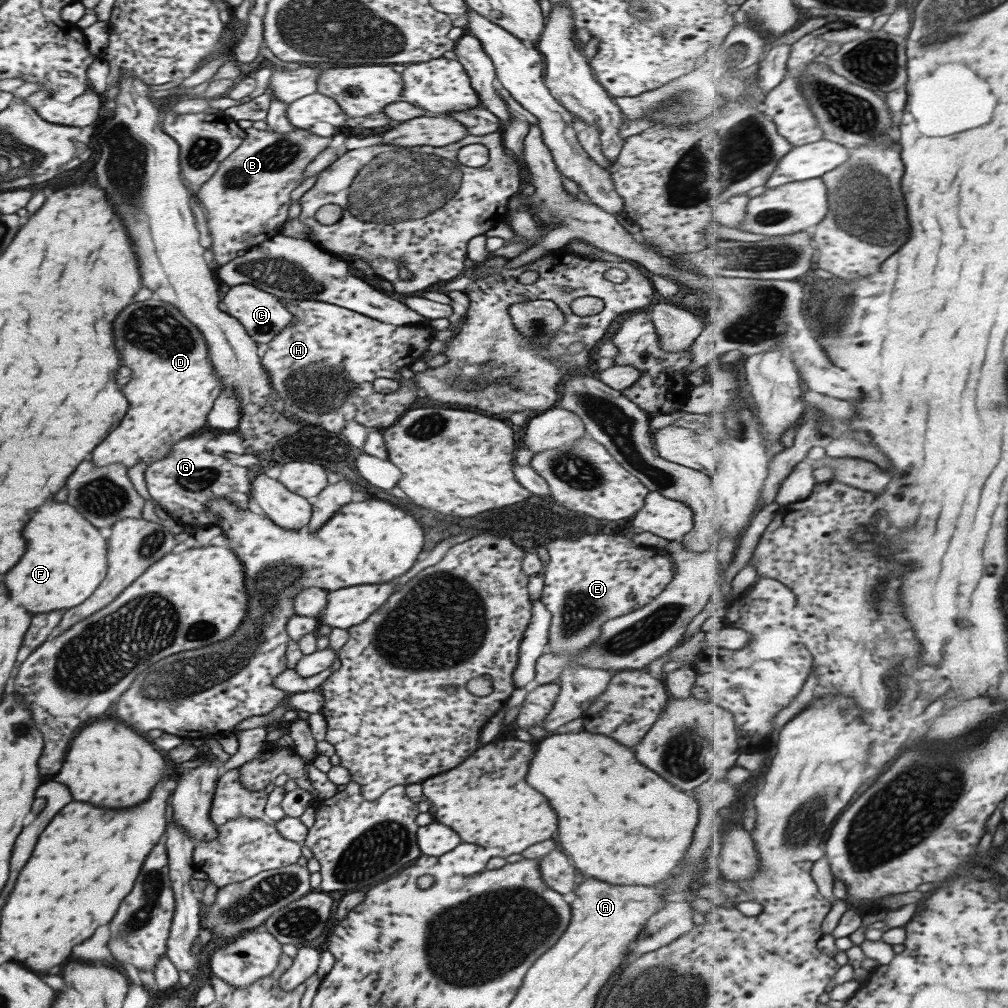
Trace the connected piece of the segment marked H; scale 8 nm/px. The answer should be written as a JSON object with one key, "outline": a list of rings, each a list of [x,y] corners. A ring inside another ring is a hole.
{"outline":[[[289,300],[283,301],[283,306],[293,318],[289,320],[289,324],[285,328],[281,328],[280,332],[277,332],[276,336],[267,343],[267,351],[263,354],[263,358],[260,360],[261,367],[269,373],[269,383],[271,383],[271,389],[277,396],[277,399],[283,405],[285,412],[289,412],[291,415],[300,415],[300,422],[302,424],[315,424],[315,426],[323,426],[327,430],[333,430],[333,432],[341,432],[341,428],[345,425],[345,421],[357,421],[357,423],[362,424],[366,427],[371,427],[373,430],[382,430],[391,426],[401,415],[411,408],[413,401],[419,397],[420,387],[415,384],[413,380],[405,379],[399,375],[399,369],[408,368],[409,365],[415,361],[420,360],[424,352],[428,351],[428,345],[433,340],[432,331],[433,329],[429,325],[429,321],[426,319],[423,324],[407,325],[401,327],[391,326],[391,324],[385,324],[379,322],[379,320],[373,320],[369,316],[363,316],[347,310],[347,308],[337,308],[333,304],[325,304],[325,302],[315,302],[315,300]],[[377,378],[390,378],[393,380],[398,380],[398,390],[390,395],[380,395],[372,390],[372,382]]]}

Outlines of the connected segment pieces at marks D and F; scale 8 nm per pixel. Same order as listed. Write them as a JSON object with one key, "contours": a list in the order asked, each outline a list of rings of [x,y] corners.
{"contours":[[[[155,298],[133,302],[115,316],[111,328],[121,364],[131,370],[129,384],[121,388],[129,406],[117,428],[93,448],[91,462],[97,468],[117,464],[127,470],[140,462],[158,462],[173,444],[201,430],[223,382],[210,366],[201,333],[167,302]]],[[[53,502],[25,526],[27,552],[21,562],[5,574],[5,590],[9,598],[29,614],[66,611],[81,605],[97,588],[107,572],[107,542],[87,520],[71,506]]]]}

